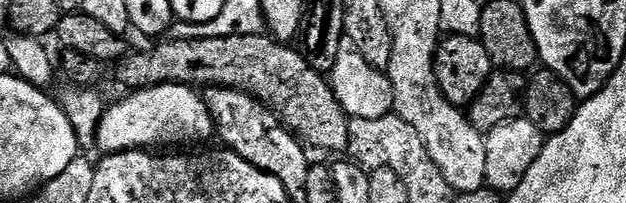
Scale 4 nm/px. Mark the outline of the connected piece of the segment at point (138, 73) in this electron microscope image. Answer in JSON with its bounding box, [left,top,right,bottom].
[114,33,349,151]

